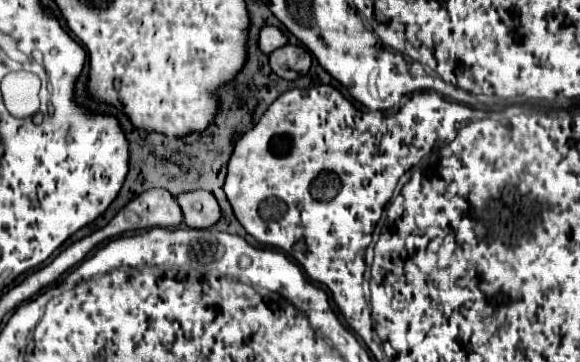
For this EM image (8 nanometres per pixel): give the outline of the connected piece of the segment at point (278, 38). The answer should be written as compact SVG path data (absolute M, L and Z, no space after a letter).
M264 26L260 30L258 44L260 44L260 50L264 54L270 54L270 52L274 52L274 48L286 46L288 44L288 38L286 38L286 34L280 28L276 28L276 26Z

